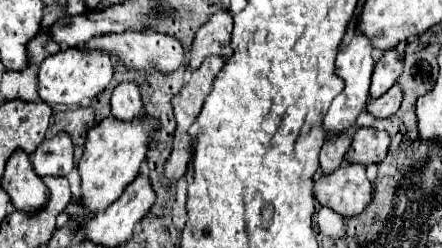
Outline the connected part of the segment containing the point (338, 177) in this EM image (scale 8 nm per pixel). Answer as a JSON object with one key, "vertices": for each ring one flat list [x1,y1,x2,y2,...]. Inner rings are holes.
{"vertices":[[344,162,338,170,334,170,332,174,322,174,314,182,314,196,320,202,320,206,326,206,326,208,338,212,340,216,346,216,346,218,358,216,372,202,372,184,366,178,364,166]]}

